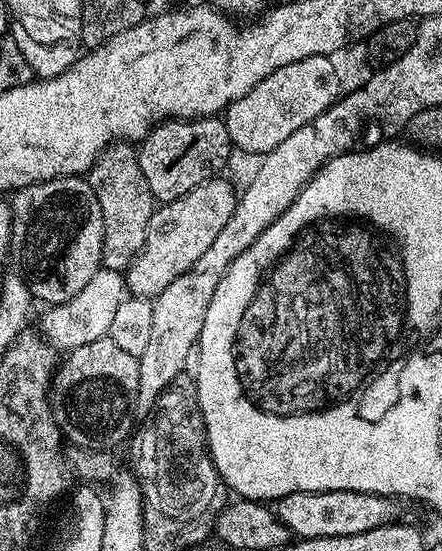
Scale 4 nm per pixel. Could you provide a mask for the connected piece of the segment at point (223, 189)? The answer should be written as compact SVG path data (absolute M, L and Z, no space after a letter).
M222 178L208 180L205 184L195 186L183 198L166 200L154 211L147 226L147 238L141 247L141 253L133 259L131 266L125 269L124 287L132 295L156 298L179 274L187 274L211 242L227 226L231 214L235 214L238 193Z

